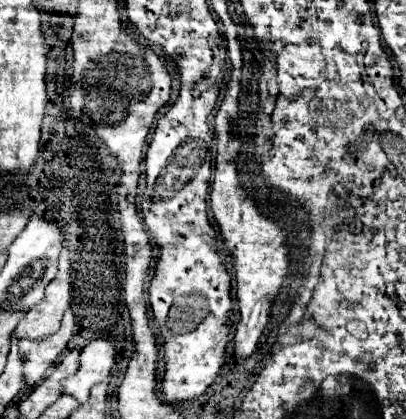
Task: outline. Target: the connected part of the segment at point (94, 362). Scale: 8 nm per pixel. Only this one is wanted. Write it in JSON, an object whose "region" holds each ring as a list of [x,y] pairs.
{"region":[[[91,341],[79,355],[79,369],[63,381],[63,393],[85,403],[89,389],[109,377],[115,363],[115,349],[107,341]]]}

